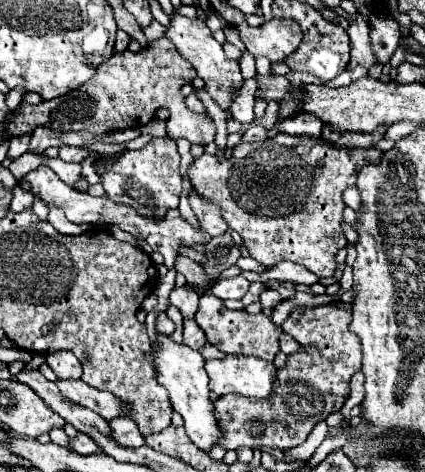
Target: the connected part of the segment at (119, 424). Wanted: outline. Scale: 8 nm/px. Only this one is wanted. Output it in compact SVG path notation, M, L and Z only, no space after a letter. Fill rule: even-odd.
M112 418L108 420L110 436L122 446L142 446L144 438L138 432L138 426L130 418Z

